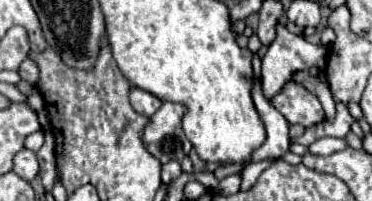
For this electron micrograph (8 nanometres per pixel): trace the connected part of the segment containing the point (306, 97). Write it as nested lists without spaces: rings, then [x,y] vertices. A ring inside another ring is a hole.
[[[287,81],[283,89],[273,95],[273,107],[287,119],[289,125],[299,123],[303,127],[311,127],[325,119],[319,99],[295,81]]]

